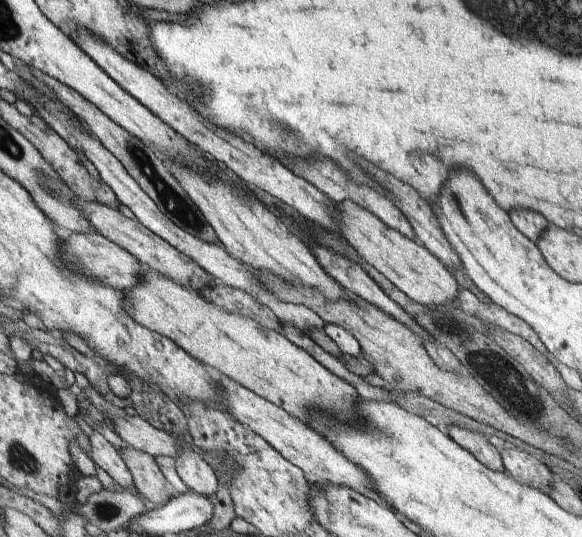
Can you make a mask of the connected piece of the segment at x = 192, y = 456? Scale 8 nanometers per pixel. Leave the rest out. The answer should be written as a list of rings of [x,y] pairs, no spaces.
[[[186,448],[175,460],[178,475],[190,489],[208,497],[215,495],[217,475],[198,450]]]

